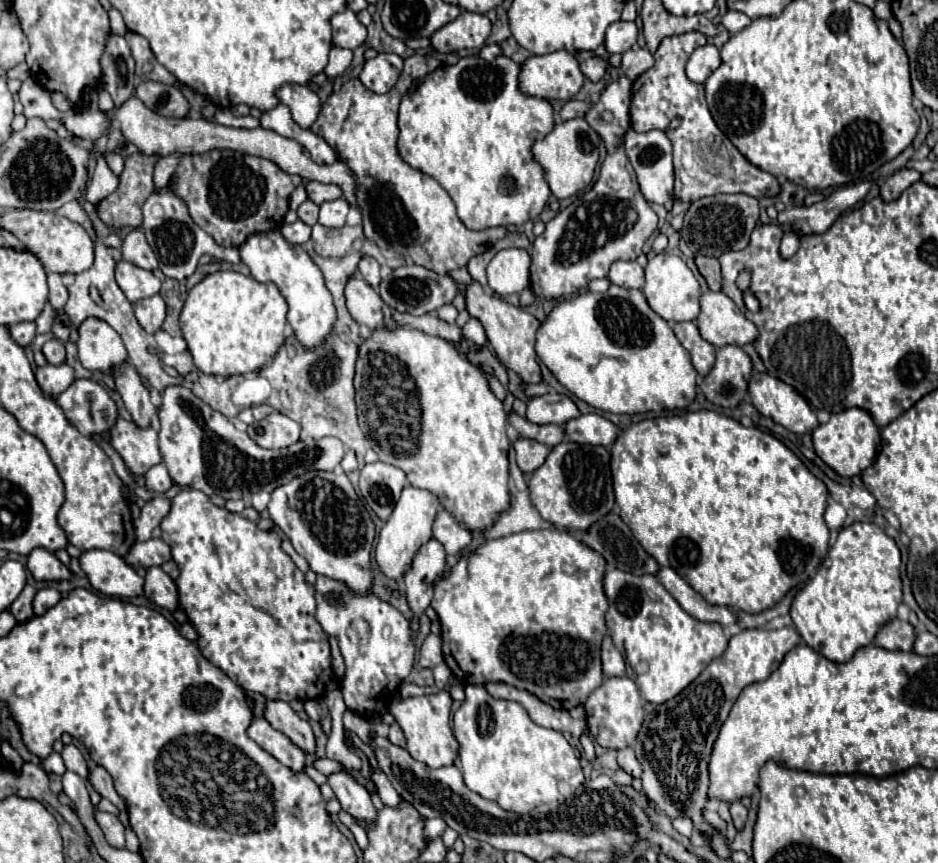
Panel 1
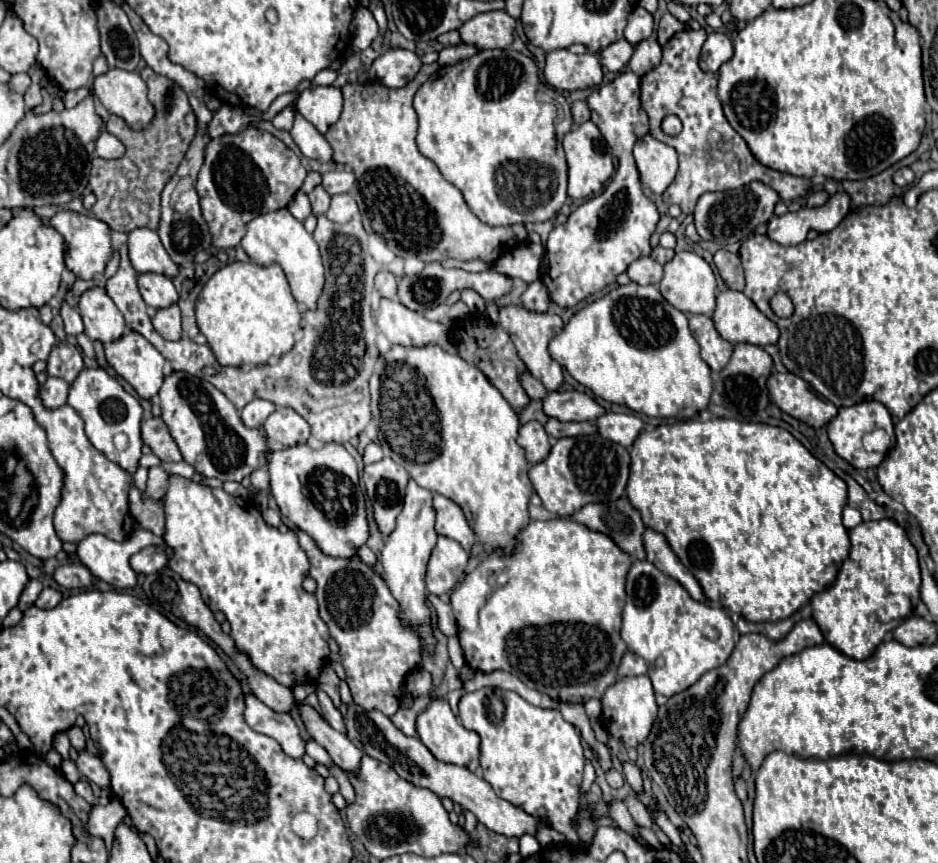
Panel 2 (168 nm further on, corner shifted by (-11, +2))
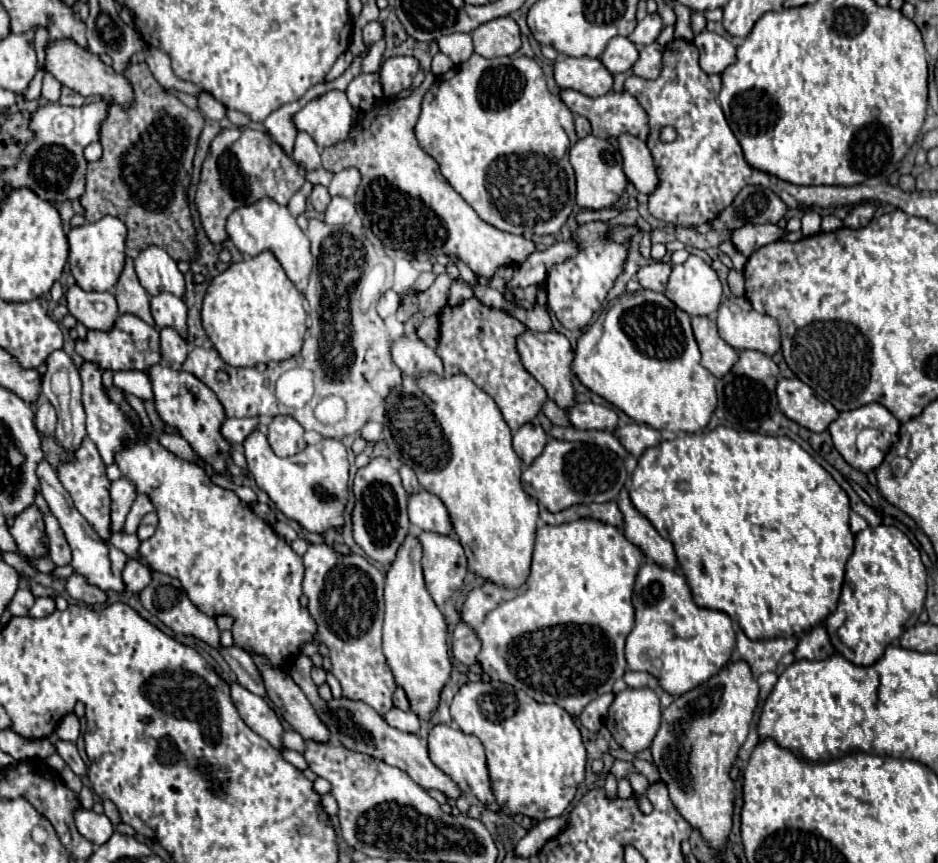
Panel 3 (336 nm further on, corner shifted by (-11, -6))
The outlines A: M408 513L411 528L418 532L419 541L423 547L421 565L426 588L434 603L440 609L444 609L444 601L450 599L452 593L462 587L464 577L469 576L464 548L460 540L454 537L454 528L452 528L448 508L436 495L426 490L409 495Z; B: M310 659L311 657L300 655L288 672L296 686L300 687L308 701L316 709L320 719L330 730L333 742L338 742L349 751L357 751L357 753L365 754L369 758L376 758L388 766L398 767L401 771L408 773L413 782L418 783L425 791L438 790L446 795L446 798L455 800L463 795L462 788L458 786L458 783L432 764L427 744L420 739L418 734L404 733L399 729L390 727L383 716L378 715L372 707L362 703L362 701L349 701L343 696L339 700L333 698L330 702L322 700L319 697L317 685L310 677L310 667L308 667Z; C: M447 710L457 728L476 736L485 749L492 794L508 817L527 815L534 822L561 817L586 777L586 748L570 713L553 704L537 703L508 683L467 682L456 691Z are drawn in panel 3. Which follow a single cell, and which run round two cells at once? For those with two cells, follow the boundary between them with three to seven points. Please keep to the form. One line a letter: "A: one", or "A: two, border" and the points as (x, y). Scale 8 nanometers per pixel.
A: two, border (418, 532), (428, 530), (433, 533), (453, 537)
B: one
C: one

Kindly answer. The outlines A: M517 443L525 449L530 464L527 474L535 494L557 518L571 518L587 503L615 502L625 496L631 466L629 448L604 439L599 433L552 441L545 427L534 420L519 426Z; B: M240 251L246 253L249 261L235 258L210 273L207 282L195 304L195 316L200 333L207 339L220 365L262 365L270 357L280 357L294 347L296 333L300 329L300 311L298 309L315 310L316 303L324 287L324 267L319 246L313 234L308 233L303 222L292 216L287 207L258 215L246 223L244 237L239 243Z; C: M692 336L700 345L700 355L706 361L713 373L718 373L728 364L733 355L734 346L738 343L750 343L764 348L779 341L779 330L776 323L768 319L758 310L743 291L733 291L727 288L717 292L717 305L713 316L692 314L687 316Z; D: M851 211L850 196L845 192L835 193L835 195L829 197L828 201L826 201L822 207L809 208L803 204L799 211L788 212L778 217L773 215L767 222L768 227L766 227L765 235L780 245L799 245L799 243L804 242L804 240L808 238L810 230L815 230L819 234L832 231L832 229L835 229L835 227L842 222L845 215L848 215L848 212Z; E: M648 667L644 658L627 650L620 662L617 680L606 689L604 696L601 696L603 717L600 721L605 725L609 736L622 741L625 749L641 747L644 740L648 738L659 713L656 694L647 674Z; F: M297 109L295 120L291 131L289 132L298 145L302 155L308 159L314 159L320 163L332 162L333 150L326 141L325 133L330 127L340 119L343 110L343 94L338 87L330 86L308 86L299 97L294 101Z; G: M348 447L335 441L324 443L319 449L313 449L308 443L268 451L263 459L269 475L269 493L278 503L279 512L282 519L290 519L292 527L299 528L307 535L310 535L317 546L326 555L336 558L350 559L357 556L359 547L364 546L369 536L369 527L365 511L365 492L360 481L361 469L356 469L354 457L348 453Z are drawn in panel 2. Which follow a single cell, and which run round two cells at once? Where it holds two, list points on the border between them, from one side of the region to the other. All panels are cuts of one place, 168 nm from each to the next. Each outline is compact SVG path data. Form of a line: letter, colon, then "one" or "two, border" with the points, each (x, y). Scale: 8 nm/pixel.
A: two, border (552, 441), (552, 446), (547, 455), (530, 465)
B: two, border (250, 260), (263, 265), (275, 262), (283, 271), (291, 295), (300, 306)
C: two, border (711, 316), (710, 318), (715, 329), (733, 346)
D: one
E: two, border (646, 674), (631, 675), (617, 678)
F: two, border (296, 112), (299, 112), (324, 134)
G: one

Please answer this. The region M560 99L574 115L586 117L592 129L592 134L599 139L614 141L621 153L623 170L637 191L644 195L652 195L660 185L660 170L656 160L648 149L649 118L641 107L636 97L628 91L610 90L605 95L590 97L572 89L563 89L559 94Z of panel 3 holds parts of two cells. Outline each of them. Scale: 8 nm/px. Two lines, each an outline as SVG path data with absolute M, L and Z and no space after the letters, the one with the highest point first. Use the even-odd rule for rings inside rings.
M563 89L559 94L560 99L574 115L586 117L592 129L592 134L606 141L617 141L618 136L630 134L647 142L649 137L649 118L646 111L641 107L636 97L628 91L610 90L605 95L590 97L572 89Z
M623 134L618 136L615 143L620 150L628 182L640 193L652 195L660 185L660 170L647 142L630 134Z

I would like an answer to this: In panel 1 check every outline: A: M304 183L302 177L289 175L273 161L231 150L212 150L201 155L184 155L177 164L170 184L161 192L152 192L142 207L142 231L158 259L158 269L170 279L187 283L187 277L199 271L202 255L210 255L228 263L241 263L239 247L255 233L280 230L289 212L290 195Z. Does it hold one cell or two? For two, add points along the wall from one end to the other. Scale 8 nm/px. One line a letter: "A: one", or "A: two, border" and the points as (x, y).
A: two, border (166, 187), (181, 199), (190, 218), (216, 242), (222, 246), (237, 248)

